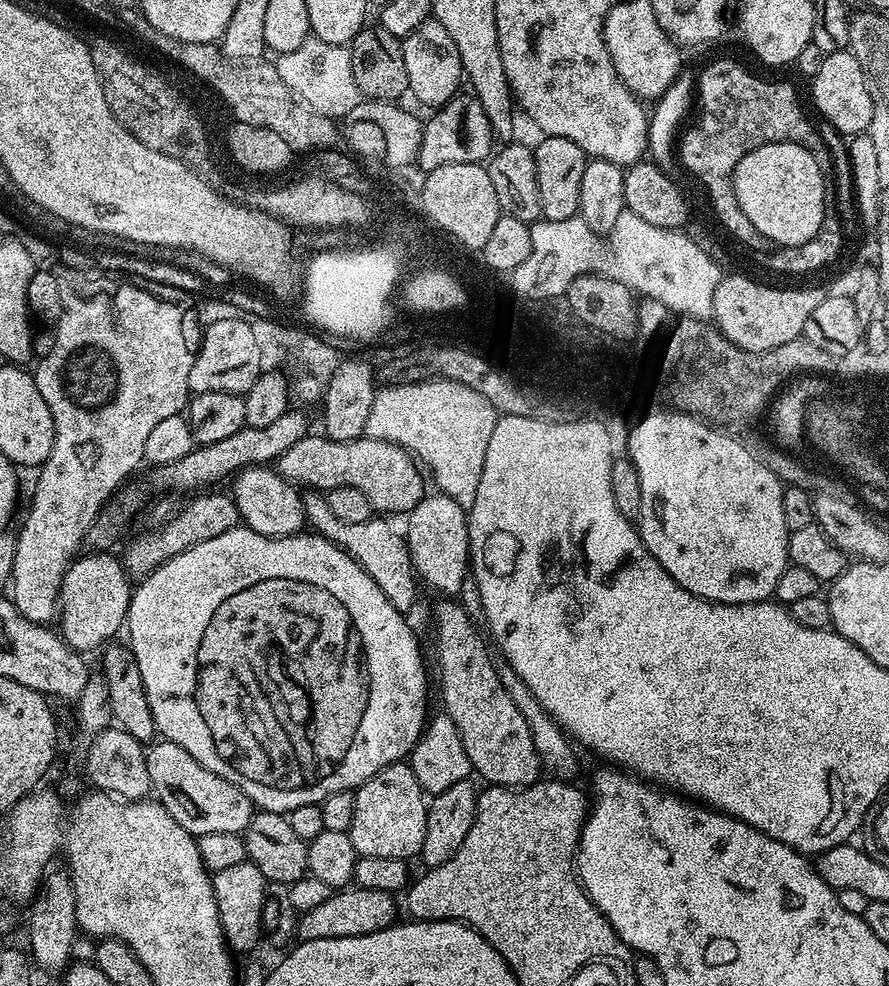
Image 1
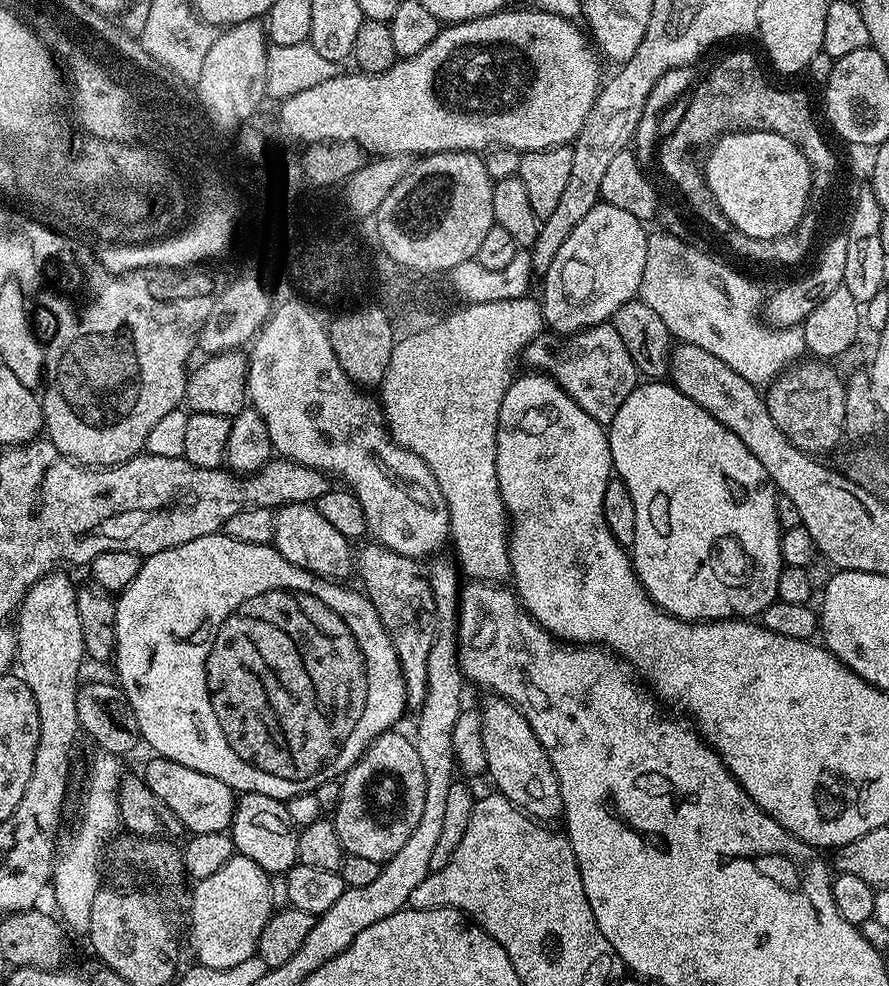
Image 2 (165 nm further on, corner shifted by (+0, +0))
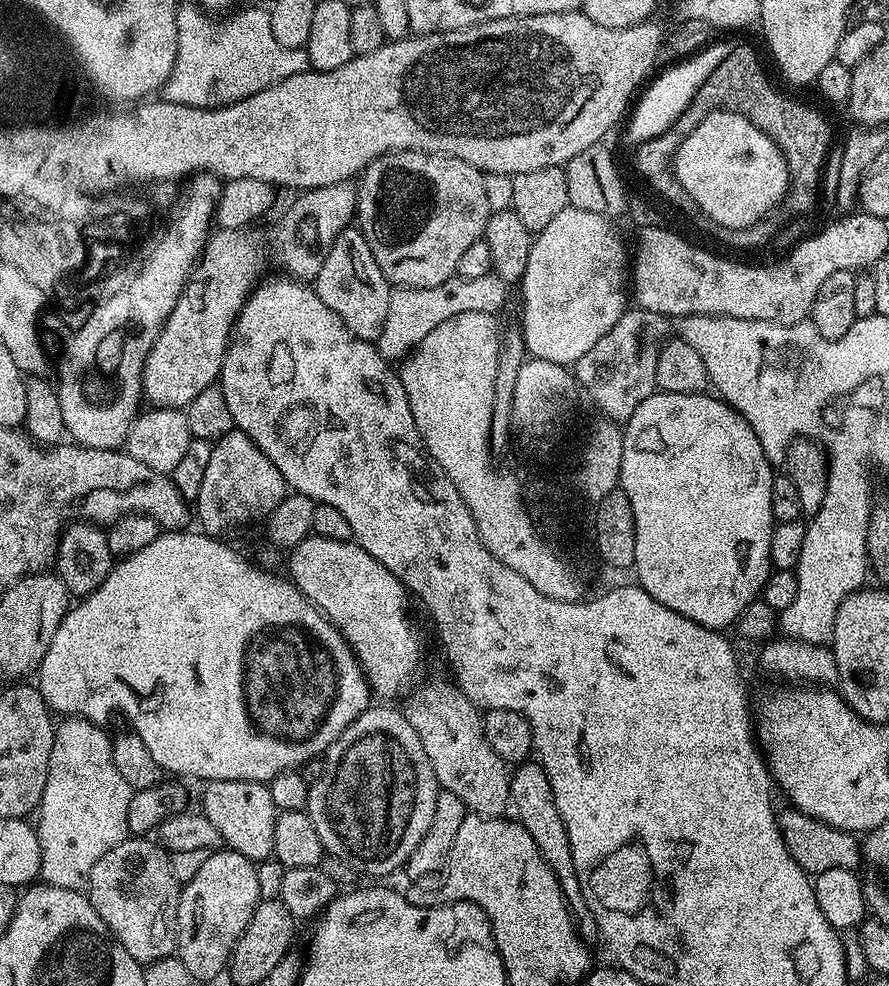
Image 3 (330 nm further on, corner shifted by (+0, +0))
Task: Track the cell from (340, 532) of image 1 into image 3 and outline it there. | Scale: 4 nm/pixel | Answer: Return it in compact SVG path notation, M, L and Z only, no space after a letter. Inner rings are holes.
M451 679L422 684L403 701L402 711L410 726L414 726L426 758L430 758L437 785L445 792L458 794L469 813L485 818L503 817L512 799L510 768L494 754L494 746L486 738L481 709Z

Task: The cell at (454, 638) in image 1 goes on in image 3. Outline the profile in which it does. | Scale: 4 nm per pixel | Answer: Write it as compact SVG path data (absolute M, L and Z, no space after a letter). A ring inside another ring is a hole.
M525 762L511 773L512 799L511 807L516 808L515 815L518 823L525 828L534 838L538 846L540 856L554 870L554 874L560 883L560 889L568 900L568 907L572 909L573 917L578 921L578 931L585 941L592 942L597 939L596 919L590 914L590 910L584 901L584 895L578 882L578 874L574 866L574 854L570 850L570 838L566 834L566 826L562 822L562 814L558 814L558 806L554 802L554 790L550 790L550 778L546 778L544 769L536 762Z

